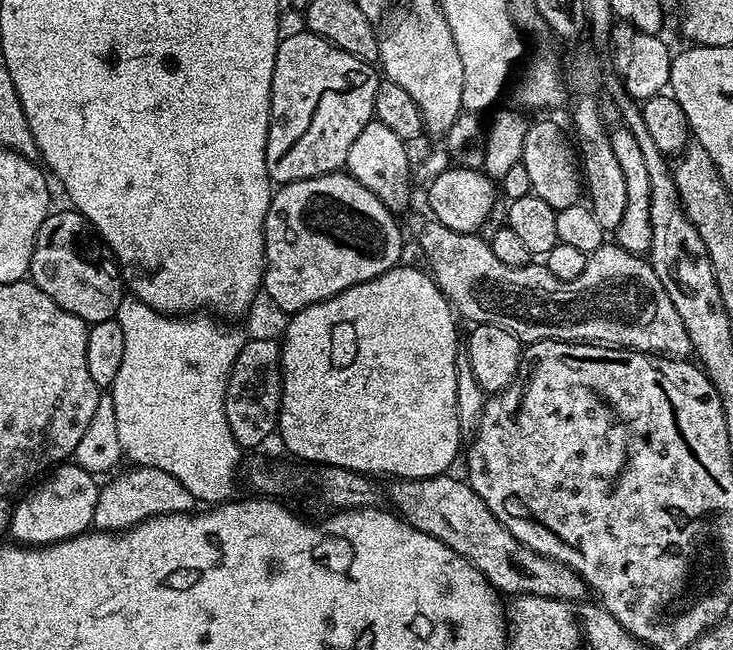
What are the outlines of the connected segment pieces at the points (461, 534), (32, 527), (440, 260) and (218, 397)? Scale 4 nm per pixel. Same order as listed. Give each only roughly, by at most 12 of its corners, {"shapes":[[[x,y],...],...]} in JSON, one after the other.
{"shapes":[[[393,479],[386,500],[501,594],[577,602],[573,568],[530,550],[463,479]],[[75,462],[15,501],[21,546],[57,544],[93,527],[101,489]],[[418,233],[461,317],[688,358],[652,265],[615,242],[559,280],[480,234]],[[125,295],[123,455],[233,495],[226,386],[245,337]]]}

